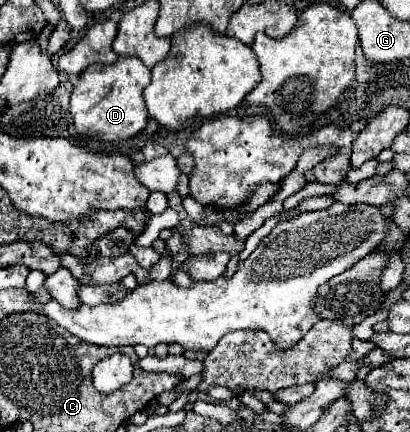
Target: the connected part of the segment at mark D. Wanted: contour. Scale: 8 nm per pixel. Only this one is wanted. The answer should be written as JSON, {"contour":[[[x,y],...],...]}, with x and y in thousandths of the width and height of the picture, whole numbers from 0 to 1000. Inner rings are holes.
{"contour":[[[290,132],[271,150],[232,146],[188,178],[168,257],[193,313],[237,317],[246,326],[305,326],[329,317],[359,289],[359,252],[349,206],[368,188],[368,164],[339,132]]]}

